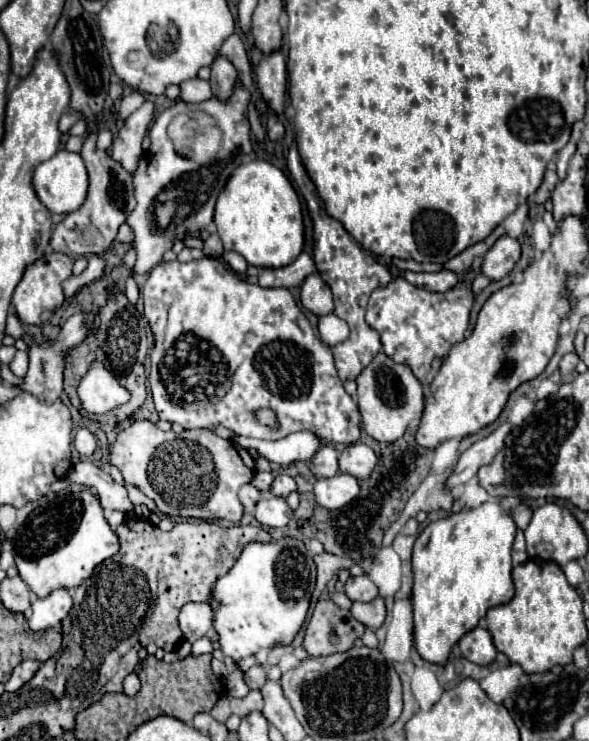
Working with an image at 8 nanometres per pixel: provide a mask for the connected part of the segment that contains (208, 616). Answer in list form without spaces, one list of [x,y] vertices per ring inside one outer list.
[[[186,603],[180,609],[180,629],[184,633],[182,643],[178,645],[178,657],[188,657],[190,647],[198,637],[204,637],[212,629],[214,611],[208,603]]]

